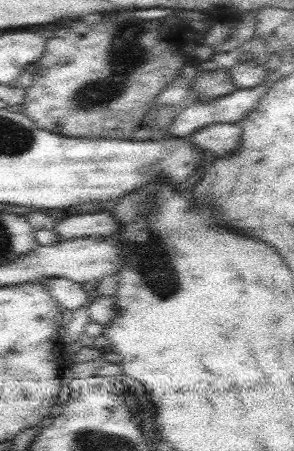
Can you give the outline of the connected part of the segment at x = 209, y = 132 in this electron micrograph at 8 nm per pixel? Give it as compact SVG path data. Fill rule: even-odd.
M238 122L210 124L196 130L188 137L194 145L211 150L214 158L233 154L241 142L242 128Z

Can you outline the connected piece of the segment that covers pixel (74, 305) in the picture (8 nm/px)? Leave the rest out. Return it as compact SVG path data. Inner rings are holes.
M49 278L44 283L65 315L69 315L69 312L73 312L80 307L87 306L92 297L91 288L69 279Z

